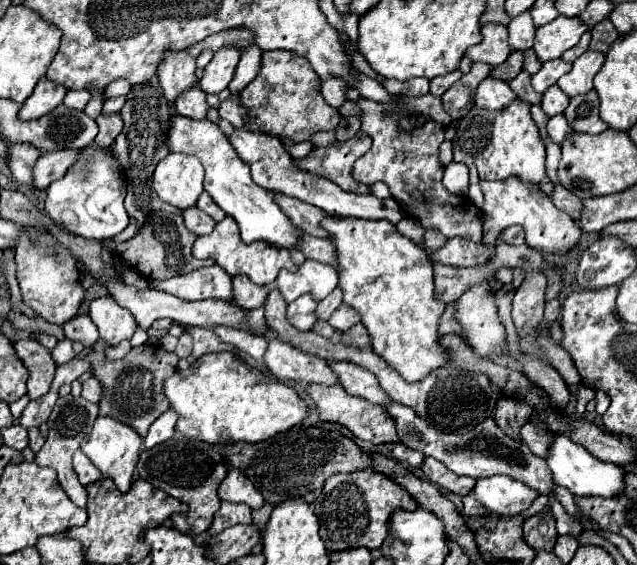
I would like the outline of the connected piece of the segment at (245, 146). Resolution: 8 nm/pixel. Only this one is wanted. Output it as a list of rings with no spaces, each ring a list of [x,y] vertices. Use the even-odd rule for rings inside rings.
[[[234,128],[234,132],[228,136],[228,142],[234,146],[236,154],[252,168],[252,178],[258,186],[264,186],[268,190],[274,190],[274,192],[280,192],[280,194],[286,194],[286,196],[294,196],[294,198],[298,198],[302,202],[308,202],[308,204],[314,204],[314,206],[326,210],[332,216],[364,218],[364,220],[388,220],[392,224],[396,224],[404,216],[402,206],[398,202],[394,202],[394,198],[380,200],[372,194],[358,196],[358,194],[352,194],[352,192],[344,192],[332,180],[326,180],[320,174],[300,170],[296,166],[294,158],[284,148],[284,144],[278,138],[270,136],[270,134],[248,132],[248,130]]]

